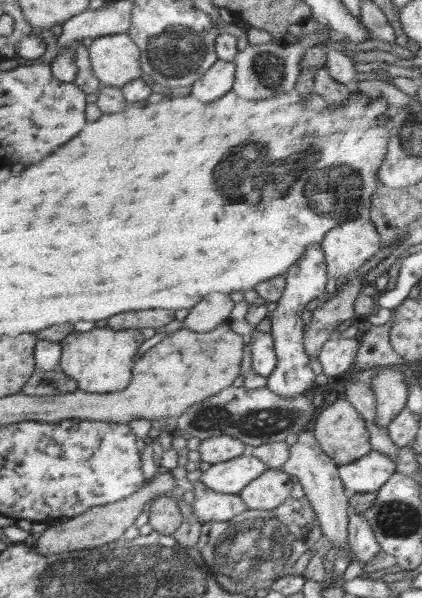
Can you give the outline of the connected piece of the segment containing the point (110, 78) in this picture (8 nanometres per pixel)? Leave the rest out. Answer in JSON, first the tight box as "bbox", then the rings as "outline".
{"bbox":[89,33,144,88],"outline":[[[129,33],[93,39],[89,51],[93,71],[103,85],[122,88],[144,74],[141,48]]]}

